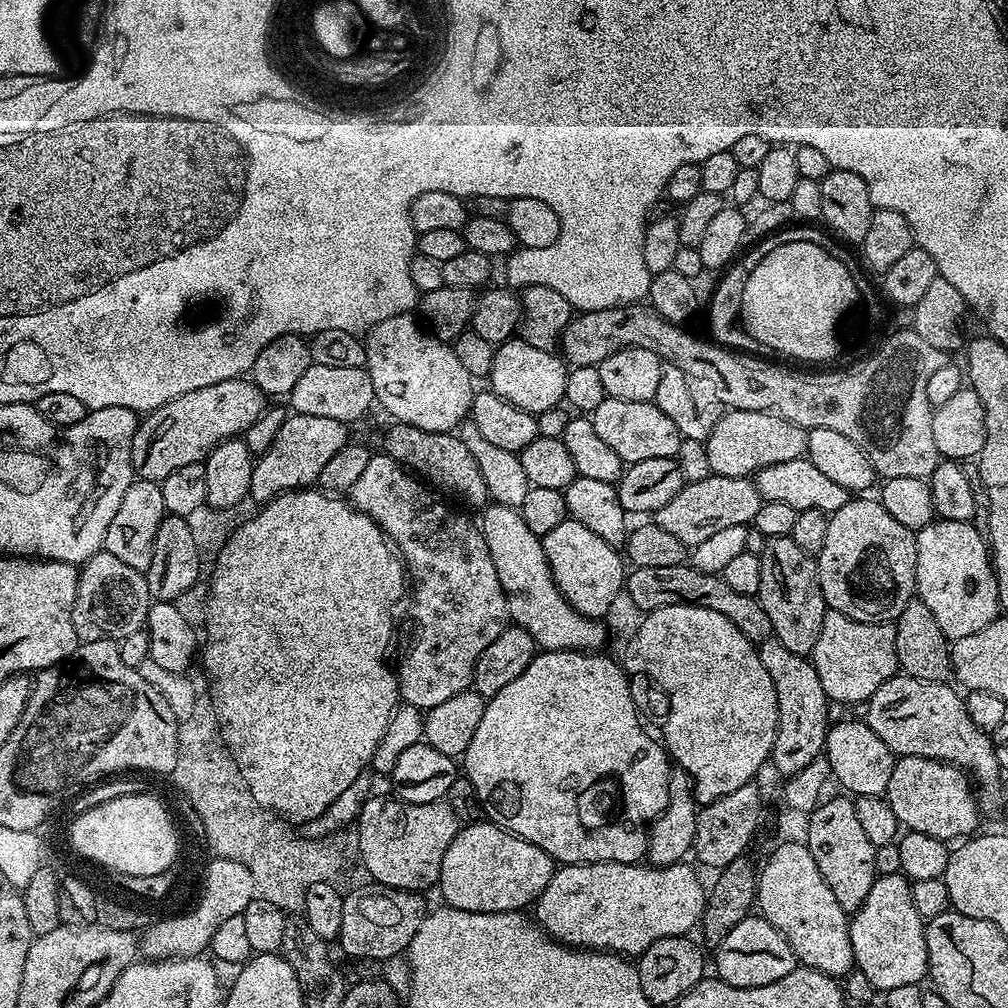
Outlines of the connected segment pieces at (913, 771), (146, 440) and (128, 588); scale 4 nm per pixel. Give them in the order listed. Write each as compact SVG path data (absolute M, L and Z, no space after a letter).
M921 756L899 757L892 765L886 799L901 825L909 832L921 832L930 834L930 838L956 842L971 837L979 829L976 827L980 824L982 809L969 777L961 768L943 760Z
M248 378L214 382L214 386L190 390L141 419L132 443L132 471L139 479L159 482L181 466L199 464L223 440L243 437L265 407L264 393Z
M106 551L95 552L79 569L78 594L72 611L77 641L114 640L119 642L145 627L150 607L145 573L126 566Z

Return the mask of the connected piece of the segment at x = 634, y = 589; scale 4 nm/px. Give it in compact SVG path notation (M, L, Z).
M685 562L678 566L646 566L645 568L632 568L626 576L626 596L632 599L632 604L636 608L641 608L641 613L647 614L653 612L655 608L661 608L667 604L693 604L702 606L706 610L718 610L718 614L726 614L742 634L751 644L759 646L764 640L773 639L770 618L766 618L766 610L762 610L759 599L755 596L738 594L738 590L726 586L723 575L714 572L703 572L692 567L691 563Z

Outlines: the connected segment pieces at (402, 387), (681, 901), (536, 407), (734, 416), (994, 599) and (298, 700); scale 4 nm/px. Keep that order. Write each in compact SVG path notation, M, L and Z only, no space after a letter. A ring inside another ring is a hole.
M405 314L386 318L386 322L378 322L372 327L372 331L367 333L366 347L366 367L376 391L376 400L379 407L381 404L393 416L393 421L418 426L418 430L451 433L459 429L471 413L474 377L463 368L462 362L458 362L455 351L445 341L437 340L431 332L425 330L415 315Z
M605 860L598 864L565 864L552 873L546 890L534 905L534 919L553 940L577 950L603 950L625 958L638 958L658 938L688 936L691 928L699 925L704 917L706 884L688 865L661 864L653 866L647 862L619 864Z
M513 338L505 340L496 348L494 366L486 380L487 383L492 383L489 384L491 391L506 398L506 402L539 414L542 410L557 407L564 400L569 371L569 365L555 351L538 350L538 346L530 346L530 342Z
M733 408L720 417L704 441L704 449L713 474L751 477L766 466L801 459L808 450L808 429L769 412Z
M935 519L916 532L915 595L934 614L949 641L978 634L1001 615L1000 591L985 533L969 521Z
M315 487L297 488L295 492L276 496L236 530L221 546L216 565L212 568L212 577L208 580L204 632L202 628L202 672L208 679L209 694L225 746L237 763L244 787L250 790L253 801L269 808L269 813L288 822L297 820L300 826L304 826L309 820L318 819L331 806L334 798L338 798L338 794L342 794L342 790L354 782L354 778L365 775L374 758L374 750L378 750L378 742L382 742L382 734L386 734L386 726L401 703L393 665L388 665L388 643L392 640L392 607L406 592L406 569L384 531L369 516L353 508L347 499Z

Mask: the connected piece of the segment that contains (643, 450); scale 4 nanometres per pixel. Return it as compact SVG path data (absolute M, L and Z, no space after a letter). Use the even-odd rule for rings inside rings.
M606 398L598 410L590 413L590 419L594 431L618 453L625 465L646 462L646 458L673 458L682 439L674 422L650 400L622 402L618 398Z

